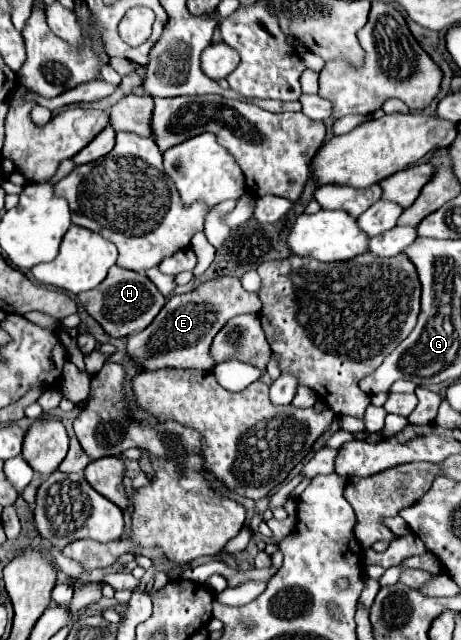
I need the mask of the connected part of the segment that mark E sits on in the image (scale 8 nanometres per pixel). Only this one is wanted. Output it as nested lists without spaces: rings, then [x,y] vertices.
[[[224,276],[204,282],[188,294],[174,294],[148,330],[128,336],[126,354],[146,372],[160,368],[200,368],[210,372],[216,366],[216,360],[210,356],[210,344],[226,320],[236,314],[259,313],[261,307],[258,296],[246,292],[238,278]]]

